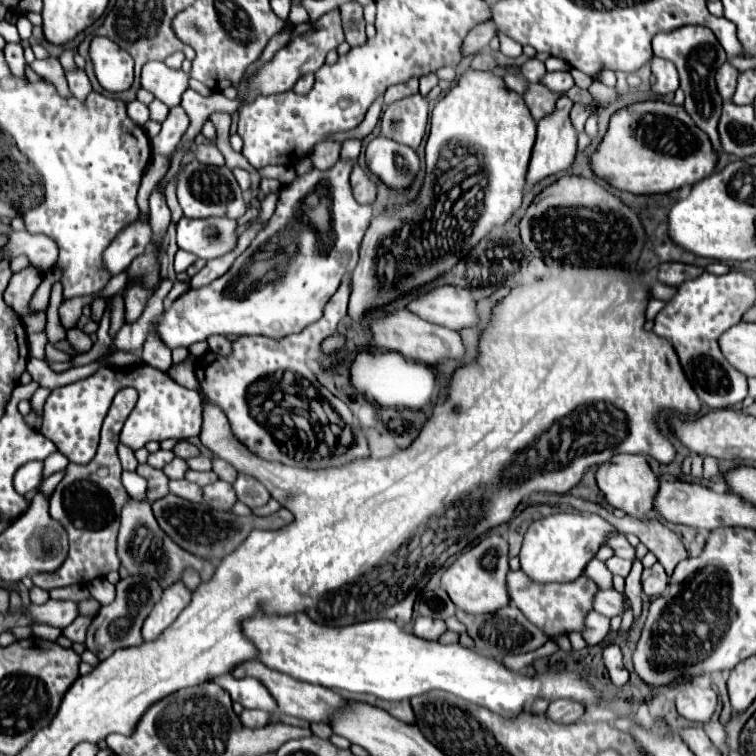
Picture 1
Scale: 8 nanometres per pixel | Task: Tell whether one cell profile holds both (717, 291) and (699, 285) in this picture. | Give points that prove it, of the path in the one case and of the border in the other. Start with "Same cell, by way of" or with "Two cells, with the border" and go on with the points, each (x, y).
Same cell, by way of (708, 286)

